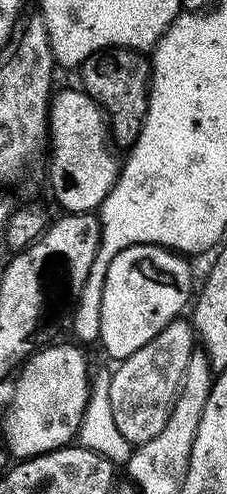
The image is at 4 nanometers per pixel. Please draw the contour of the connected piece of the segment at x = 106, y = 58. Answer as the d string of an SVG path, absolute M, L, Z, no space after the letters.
M124 47L96 51L80 65L81 89L105 115L109 137L115 147L129 148L140 136L150 99L150 58L141 50Z

